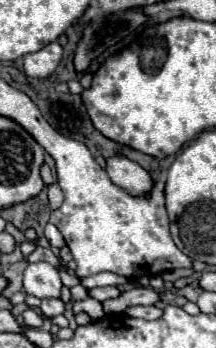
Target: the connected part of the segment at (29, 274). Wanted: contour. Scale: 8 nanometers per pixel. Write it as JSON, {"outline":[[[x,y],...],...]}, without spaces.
{"outline":[[[47,262],[27,264],[23,272],[23,288],[27,294],[37,298],[59,298],[61,296],[59,270]]]}

